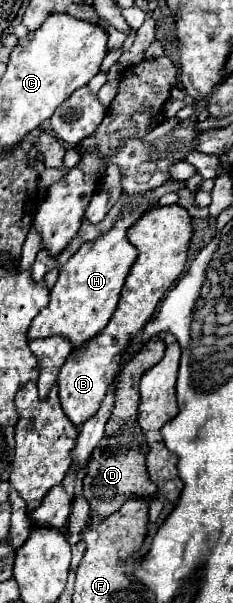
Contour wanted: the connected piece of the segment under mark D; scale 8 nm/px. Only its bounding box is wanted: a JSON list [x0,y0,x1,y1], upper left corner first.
[84,337,164,519]

